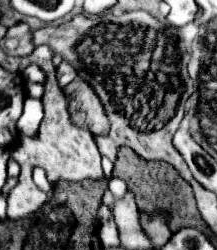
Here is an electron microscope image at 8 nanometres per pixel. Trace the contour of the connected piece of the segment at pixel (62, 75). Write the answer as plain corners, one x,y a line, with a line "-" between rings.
61,64
59,68
57,68
57,78
59,78
59,84
61,86
67,86
71,80
75,80
77,78
77,72
75,72
75,68
73,68
73,64

